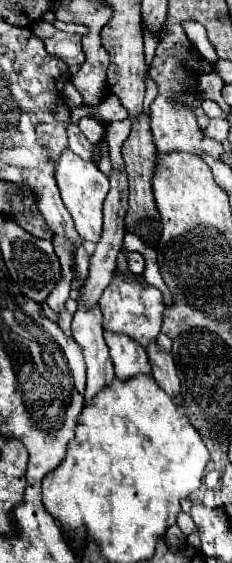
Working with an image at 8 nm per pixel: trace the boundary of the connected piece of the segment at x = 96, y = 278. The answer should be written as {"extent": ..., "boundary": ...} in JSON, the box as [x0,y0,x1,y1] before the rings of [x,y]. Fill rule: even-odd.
{"extent":[81,168,129,306],"boundary":[[[111,168],[109,182],[111,182],[111,190],[109,190],[109,194],[105,198],[105,204],[103,204],[103,218],[105,218],[103,234],[101,234],[101,240],[97,242],[95,254],[91,256],[89,278],[85,280],[85,284],[81,288],[81,300],[85,302],[85,306],[95,306],[99,302],[103,290],[111,282],[113,270],[115,270],[115,260],[117,260],[117,254],[121,250],[121,242],[123,242],[123,236],[125,236],[125,214],[127,214],[127,196],[129,196],[129,192],[127,192],[127,174],[123,170]]]}

